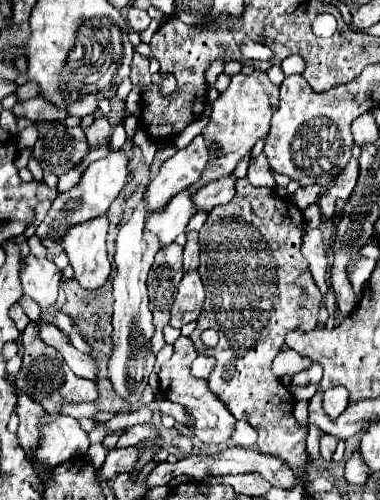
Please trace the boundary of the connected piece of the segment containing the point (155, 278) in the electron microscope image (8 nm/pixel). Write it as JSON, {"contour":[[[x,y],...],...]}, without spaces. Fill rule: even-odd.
{"contour":[[[170,244],[166,250],[162,248],[156,254],[156,262],[148,274],[148,294],[150,294],[150,308],[154,314],[156,334],[152,338],[152,350],[160,352],[164,346],[162,328],[170,320],[170,308],[174,302],[174,292],[182,278],[182,246]]]}

